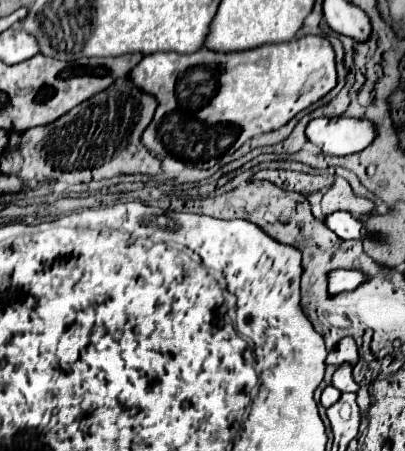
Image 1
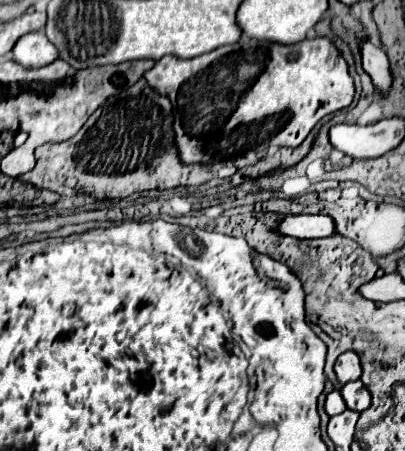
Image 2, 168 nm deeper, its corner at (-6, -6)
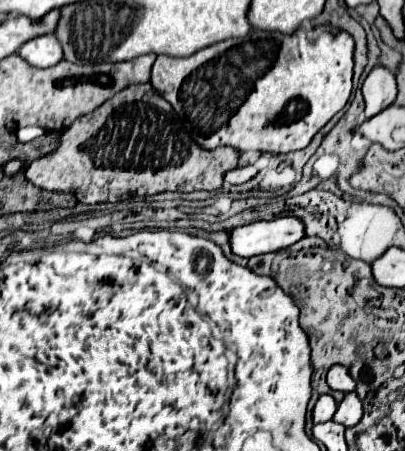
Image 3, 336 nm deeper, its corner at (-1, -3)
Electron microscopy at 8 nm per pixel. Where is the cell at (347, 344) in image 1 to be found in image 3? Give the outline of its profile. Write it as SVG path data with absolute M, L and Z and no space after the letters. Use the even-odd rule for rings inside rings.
M333 366L327 374L327 384L331 390L339 390L339 392L353 392L355 390L355 380L349 376L347 368L343 366Z

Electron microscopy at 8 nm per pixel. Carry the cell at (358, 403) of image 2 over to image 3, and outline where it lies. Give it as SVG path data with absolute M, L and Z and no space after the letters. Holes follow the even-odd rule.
M349 392L349 394L345 394L343 402L339 404L339 408L337 408L335 416L333 416L333 422L343 424L345 428L351 428L361 420L361 416L363 416L361 400L357 398L355 392Z

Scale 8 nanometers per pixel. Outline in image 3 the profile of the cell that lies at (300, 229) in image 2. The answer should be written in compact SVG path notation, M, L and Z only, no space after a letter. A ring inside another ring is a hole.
M277 218L239 226L229 234L231 252L237 256L255 256L285 250L305 236L303 222L297 218Z

